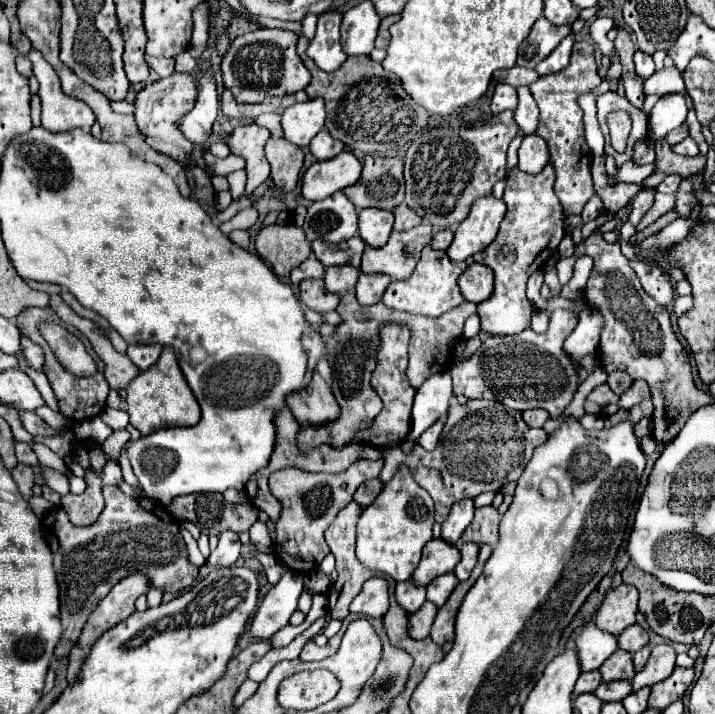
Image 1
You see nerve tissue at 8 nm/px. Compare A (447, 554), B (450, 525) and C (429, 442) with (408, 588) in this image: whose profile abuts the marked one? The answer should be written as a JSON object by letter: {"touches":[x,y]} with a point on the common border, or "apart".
{"A":{"touches":[417,584]},"B":"apart","C":"apart"}

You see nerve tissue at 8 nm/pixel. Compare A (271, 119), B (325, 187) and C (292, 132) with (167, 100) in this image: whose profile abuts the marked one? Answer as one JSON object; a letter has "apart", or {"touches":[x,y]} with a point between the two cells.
{"A":"apart","B":"apart","C":"apart"}

